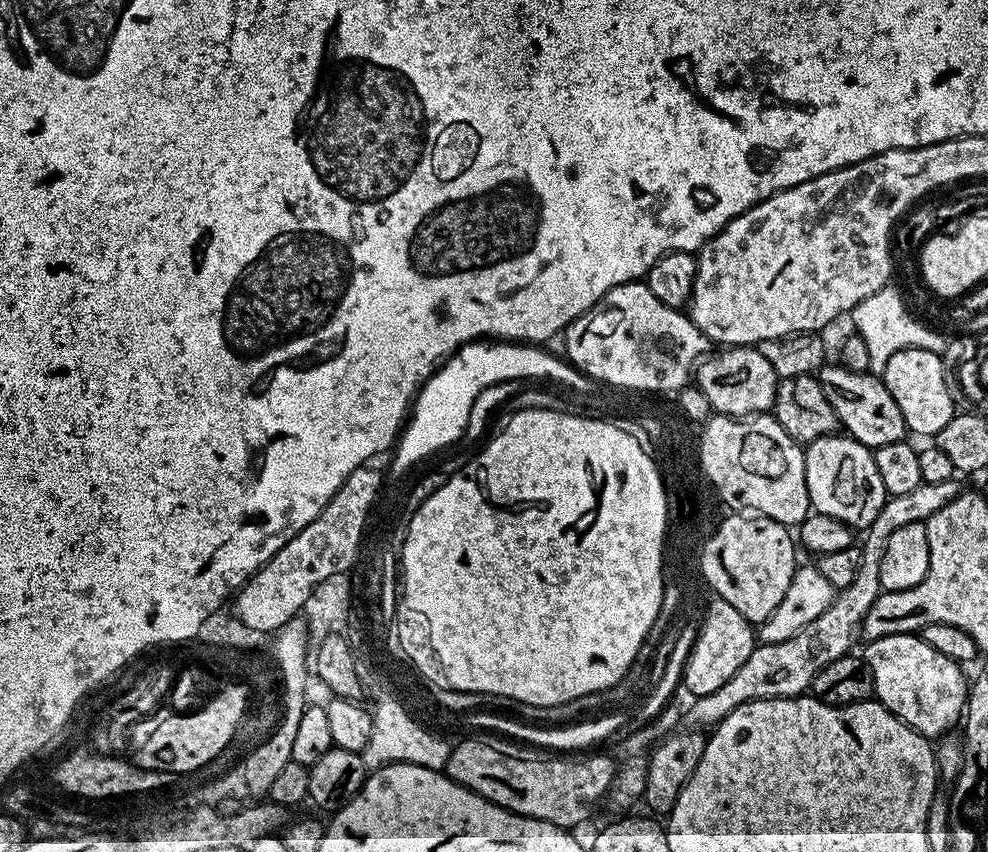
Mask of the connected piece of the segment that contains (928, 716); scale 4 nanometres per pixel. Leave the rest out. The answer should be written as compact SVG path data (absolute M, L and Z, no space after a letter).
M903 632L890 634L877 640L867 641L868 649L862 652L868 661L874 678L874 696L885 708L889 708L903 724L909 724L918 734L929 738L944 738L949 735L952 727L961 723L966 712L970 691L969 677L964 677L965 669L956 661L946 658L946 654L938 654L934 646L924 640L923 635Z

